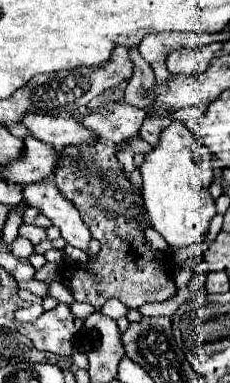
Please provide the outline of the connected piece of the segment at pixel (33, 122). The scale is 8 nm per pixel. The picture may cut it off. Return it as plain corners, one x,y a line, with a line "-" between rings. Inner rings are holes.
25,115
23,123
27,129
41,141
55,145
57,149
67,145
87,145
99,141
99,137
93,131
87,131
79,121
55,117
55,115

